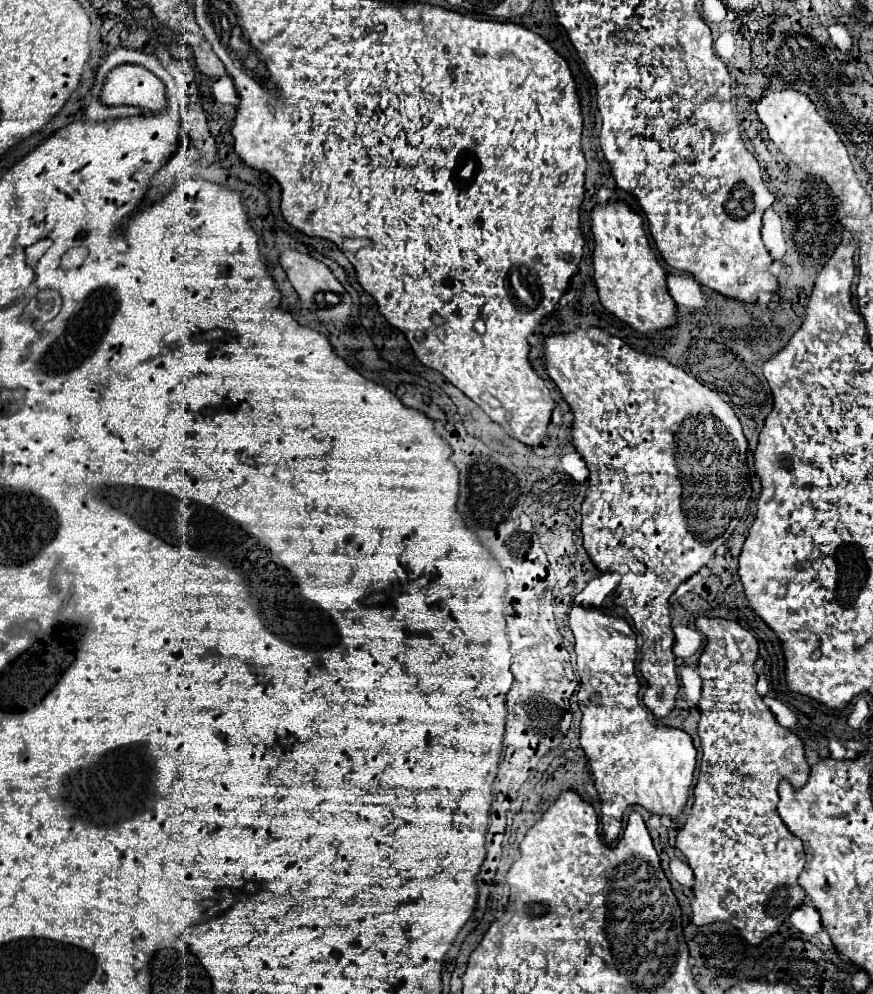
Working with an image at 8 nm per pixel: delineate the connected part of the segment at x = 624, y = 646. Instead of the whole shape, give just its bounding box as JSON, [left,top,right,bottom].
[569,602,697,842]

